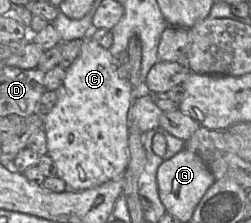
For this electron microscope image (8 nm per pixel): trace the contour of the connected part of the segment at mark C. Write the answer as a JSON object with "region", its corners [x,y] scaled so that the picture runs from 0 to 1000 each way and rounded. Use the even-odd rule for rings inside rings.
{"region":[[[363,143],[331,170],[315,251],[219,408],[227,462],[179,516],[171,578],[187,695],[215,722],[223,789],[263,821],[267,852],[386,839],[490,785],[514,731],[510,502],[534,399],[474,341],[470,265],[367,175]]]}

